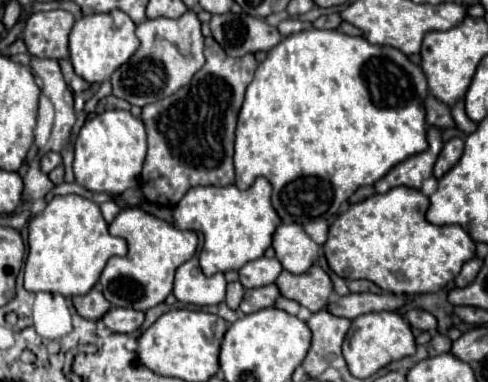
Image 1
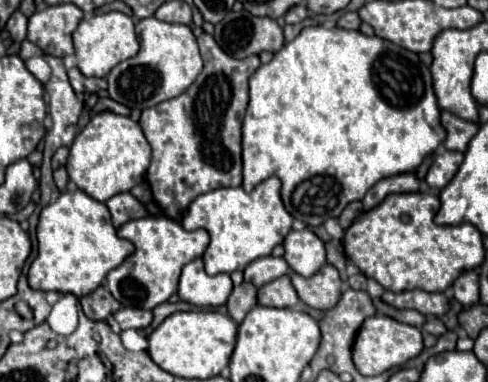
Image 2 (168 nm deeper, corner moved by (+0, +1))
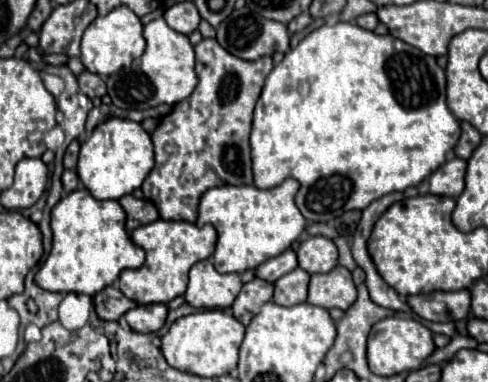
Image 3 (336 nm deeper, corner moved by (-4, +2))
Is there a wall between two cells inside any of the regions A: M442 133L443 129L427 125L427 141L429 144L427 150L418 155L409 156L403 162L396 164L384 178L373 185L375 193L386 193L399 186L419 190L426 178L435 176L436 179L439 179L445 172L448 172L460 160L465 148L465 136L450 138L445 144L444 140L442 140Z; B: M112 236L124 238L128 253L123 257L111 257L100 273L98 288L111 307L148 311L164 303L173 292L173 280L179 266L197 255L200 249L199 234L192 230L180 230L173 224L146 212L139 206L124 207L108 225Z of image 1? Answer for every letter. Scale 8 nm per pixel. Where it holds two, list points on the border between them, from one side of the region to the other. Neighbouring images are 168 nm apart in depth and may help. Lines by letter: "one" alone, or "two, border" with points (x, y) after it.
A: two, border (444, 143), (433, 166), (433, 175)
B: one

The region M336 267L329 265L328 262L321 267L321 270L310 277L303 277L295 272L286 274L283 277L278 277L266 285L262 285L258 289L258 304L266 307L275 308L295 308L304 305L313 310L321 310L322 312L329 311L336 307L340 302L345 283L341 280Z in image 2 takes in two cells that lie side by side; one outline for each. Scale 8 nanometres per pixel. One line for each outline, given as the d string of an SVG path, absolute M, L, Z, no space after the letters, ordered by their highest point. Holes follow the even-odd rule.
M326 262L315 275L303 277L303 275L291 272L289 277L304 307L326 312L340 302L345 287L338 273L336 267Z
M289 274L259 287L258 304L275 308L300 307L300 299L292 285Z

